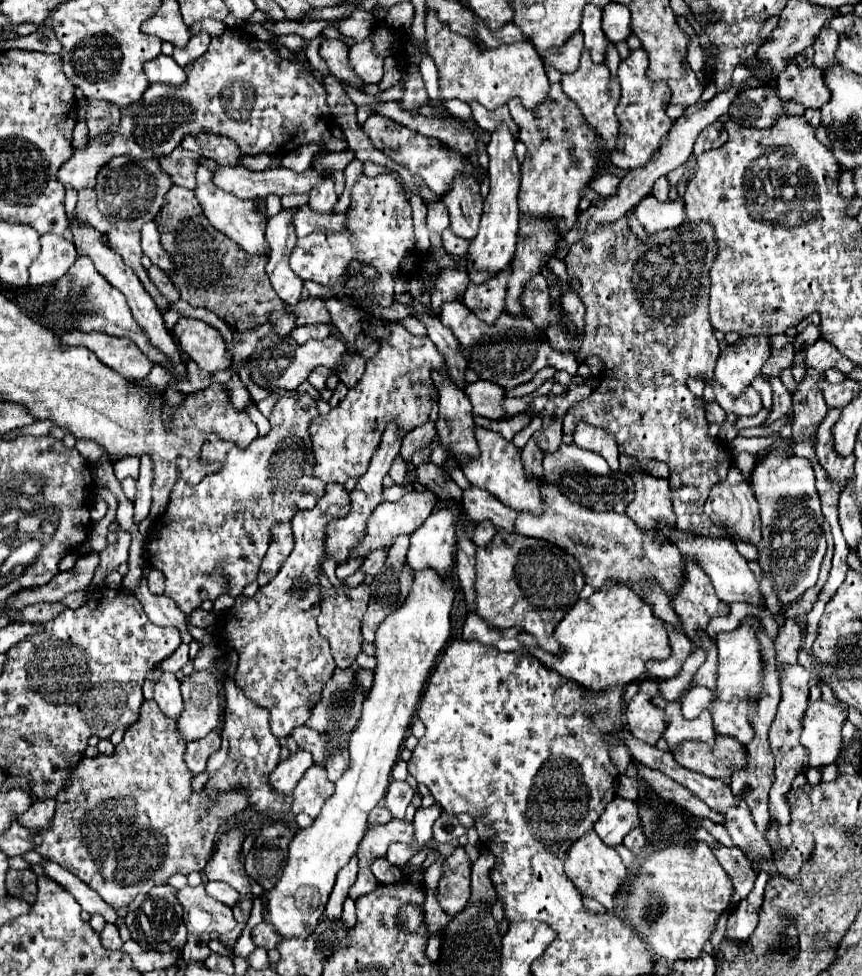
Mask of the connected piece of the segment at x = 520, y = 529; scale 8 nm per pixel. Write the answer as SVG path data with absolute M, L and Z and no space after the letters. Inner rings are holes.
M542 483L540 493L544 503L542 513L518 513L518 521L514 523L516 533L546 539L550 543L556 543L570 555L578 557L588 585L600 589L600 585L608 577L630 581L638 581L642 577L656 577L668 591L668 595L678 589L678 583L682 581L684 563L682 555L672 543L662 545L654 533L642 533L626 515L618 515L612 511L598 513L588 507L582 507L580 503L570 501L556 485Z

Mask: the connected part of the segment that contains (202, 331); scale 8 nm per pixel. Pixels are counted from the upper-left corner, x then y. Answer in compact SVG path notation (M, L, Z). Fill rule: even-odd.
M180 317L172 329L182 353L198 363L200 369L216 373L230 367L230 353L220 333L194 317Z

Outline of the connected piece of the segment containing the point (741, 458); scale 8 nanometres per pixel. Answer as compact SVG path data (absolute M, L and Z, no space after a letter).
M740 453L740 455L734 459L734 463L738 463L738 469L740 469L742 475L748 479L750 471L754 469L754 455L750 455L750 453Z

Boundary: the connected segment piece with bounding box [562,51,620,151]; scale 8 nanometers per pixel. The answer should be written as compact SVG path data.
M582 53L582 59L580 59L580 67L574 71L574 73L568 73L568 75L562 75L562 89L564 93L578 103L580 111L584 113L588 125L592 129L596 129L596 133L604 139L602 145L606 151L612 151L614 149L614 143L616 143L616 137L618 137L618 117L614 113L616 105L618 105L618 99L620 99L620 85L616 79L610 77L610 71L608 67L602 63L594 63L590 59L590 53Z

